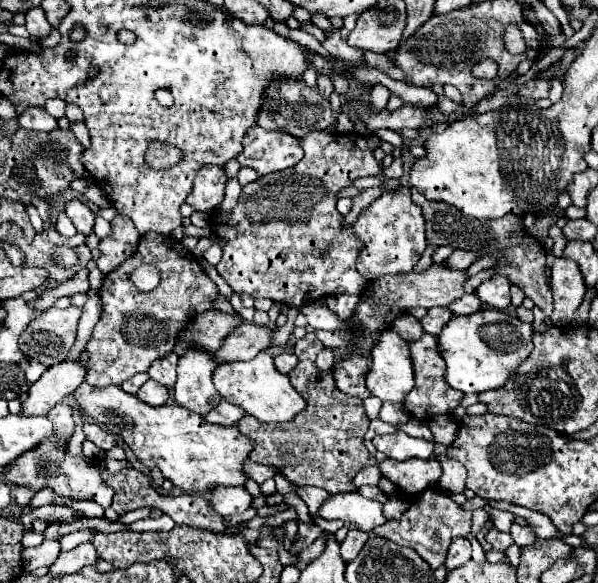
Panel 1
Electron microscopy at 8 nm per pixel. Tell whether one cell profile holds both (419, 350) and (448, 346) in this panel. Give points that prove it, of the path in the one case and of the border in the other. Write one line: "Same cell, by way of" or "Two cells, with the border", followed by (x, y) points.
Two cells, with the border (437, 336), (439, 353), (446, 363), (445, 383), (464, 394)

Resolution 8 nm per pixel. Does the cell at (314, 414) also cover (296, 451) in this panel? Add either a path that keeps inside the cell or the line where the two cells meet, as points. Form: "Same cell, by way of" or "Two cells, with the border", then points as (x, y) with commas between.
Same cell, by way of (302, 441)

